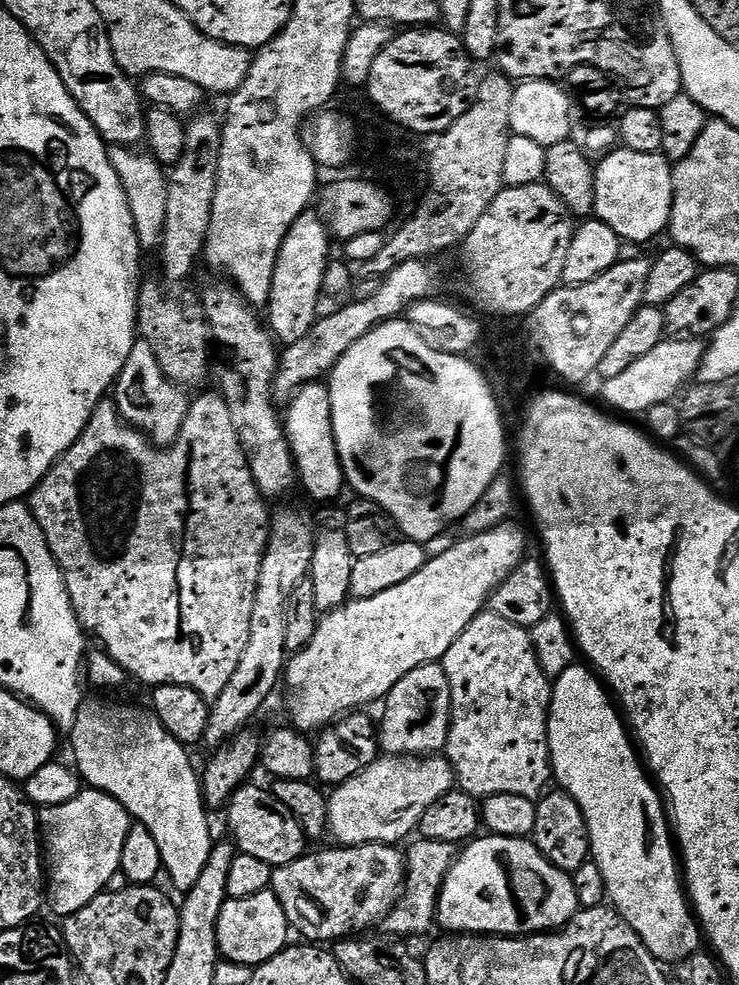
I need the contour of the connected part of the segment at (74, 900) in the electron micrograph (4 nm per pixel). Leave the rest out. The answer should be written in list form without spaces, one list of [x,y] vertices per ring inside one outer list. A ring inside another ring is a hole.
[[[86,698],[80,704],[70,739],[72,752],[76,755],[74,764],[83,783],[100,792],[82,790],[62,806],[39,809],[42,844],[46,849],[47,907],[52,907],[57,917],[63,918],[82,910],[82,906],[89,904],[95,896],[107,889],[110,878],[114,878],[114,874],[120,871],[122,846],[130,827],[128,812],[135,823],[146,826],[146,830],[154,834],[154,842],[158,842],[158,850],[162,850],[166,880],[168,876],[169,882],[177,888],[177,893],[183,894],[192,889],[206,867],[206,858],[210,858],[214,837],[208,825],[210,812],[204,802],[202,780],[198,768],[196,772],[188,757],[189,749],[178,743],[151,711],[143,712],[132,704],[111,704],[108,700],[92,698]]]

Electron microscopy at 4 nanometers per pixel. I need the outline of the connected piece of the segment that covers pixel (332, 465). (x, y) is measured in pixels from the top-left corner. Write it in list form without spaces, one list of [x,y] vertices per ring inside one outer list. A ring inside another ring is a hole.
[[[317,382],[315,384],[307,384],[302,387],[293,396],[288,404],[287,412],[284,418],[285,432],[288,435],[288,444],[291,446],[293,459],[296,462],[298,478],[301,487],[313,496],[318,504],[328,504],[336,499],[342,488],[346,486],[344,479],[344,468],[341,466],[340,452],[337,450],[337,442],[334,438],[333,430],[333,414],[330,406],[330,394],[325,383]]]

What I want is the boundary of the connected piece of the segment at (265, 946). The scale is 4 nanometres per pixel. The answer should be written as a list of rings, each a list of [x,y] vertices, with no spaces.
[[[270,890],[254,894],[254,898],[228,900],[218,914],[218,946],[220,955],[230,963],[257,965],[265,964],[284,948],[289,947],[290,925],[282,902]]]

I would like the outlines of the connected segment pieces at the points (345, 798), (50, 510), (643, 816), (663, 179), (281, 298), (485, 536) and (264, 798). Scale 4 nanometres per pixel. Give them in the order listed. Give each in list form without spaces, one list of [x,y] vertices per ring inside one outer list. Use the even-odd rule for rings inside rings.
[[[443,755],[389,756],[377,758],[366,770],[344,784],[335,785],[328,796],[328,832],[340,846],[357,844],[399,845],[420,827],[422,814],[442,794],[457,787],[456,771]]]
[[[223,395],[200,396],[191,401],[186,414],[186,422],[182,422],[182,430],[178,438],[167,446],[157,446],[144,435],[126,423],[111,399],[101,400],[99,406],[90,414],[90,422],[86,422],[86,430],[66,450],[66,454],[58,457],[51,470],[40,480],[38,487],[32,491],[30,507],[58,566],[64,575],[66,590],[70,594],[70,602],[74,606],[74,614],[81,628],[89,637],[100,639],[99,647],[107,652],[122,670],[127,672],[133,681],[141,680],[144,684],[159,686],[177,684],[186,686],[206,701],[213,701],[226,690],[226,682],[230,682],[238,662],[242,662],[242,654],[246,651],[246,642],[250,642],[250,614],[254,614],[254,598],[258,590],[258,574],[262,570],[262,558],[268,545],[268,526],[270,512],[266,501],[256,488],[254,478],[250,474],[250,466],[246,462],[246,454],[240,445],[238,430],[234,430],[234,422],[230,419],[230,410],[226,406]]]
[[[572,664],[570,670],[555,677],[552,685],[552,705],[548,711],[548,745],[555,783],[560,783],[557,785],[568,792],[574,802],[578,802],[586,818],[588,837],[592,843],[590,856],[595,860],[598,870],[602,870],[602,878],[606,878],[611,907],[637,932],[640,941],[657,960],[665,965],[672,964],[675,960],[691,961],[701,951],[702,928],[682,887],[682,872],[678,867],[678,852],[674,847],[665,801],[657,785],[650,779],[617,705],[608,701],[609,693],[605,685],[591,667],[583,668],[582,664]]]
[[[623,146],[617,147],[615,150],[608,153],[595,165],[596,177],[594,178],[594,202],[596,203],[595,219],[606,222],[606,226],[610,226],[610,230],[614,230],[614,234],[618,234],[621,241],[628,242],[633,240],[636,244],[644,244],[647,240],[655,238],[659,232],[663,233],[668,227],[668,219],[672,213],[672,170],[673,165],[670,163],[667,156],[660,152],[635,152]]]
[[[309,210],[296,219],[294,226],[290,226],[288,236],[282,242],[278,262],[274,266],[274,286],[270,286],[270,298],[266,305],[267,327],[281,345],[298,342],[298,338],[304,337],[306,330],[310,330],[310,326],[317,322],[316,307],[322,301],[322,278],[330,259],[328,240],[330,233],[327,224],[315,211]]]
[[[505,522],[485,532],[473,532],[465,535],[465,540],[460,540],[457,544],[450,545],[445,552],[438,553],[433,560],[432,557],[425,559],[422,570],[418,570],[418,574],[414,574],[414,578],[406,578],[406,582],[401,582],[399,586],[393,586],[390,590],[382,590],[382,594],[374,594],[374,598],[366,598],[365,600],[349,599],[348,603],[343,604],[342,607],[335,608],[333,612],[327,613],[316,628],[314,638],[310,638],[310,642],[305,648],[295,653],[286,664],[288,708],[292,711],[293,720],[291,720],[291,723],[305,734],[312,734],[312,731],[315,733],[317,730],[323,730],[333,722],[341,719],[345,714],[367,709],[367,704],[372,704],[375,700],[377,702],[383,701],[390,694],[390,690],[394,686],[398,686],[398,682],[402,682],[402,678],[406,674],[410,674],[410,670],[418,670],[423,664],[435,664],[443,661],[446,650],[450,650],[450,646],[454,646],[458,634],[462,634],[462,630],[466,630],[466,626],[470,626],[470,622],[474,617],[489,607],[493,590],[503,580],[510,578],[513,570],[526,558],[526,552],[524,552],[524,532],[518,525],[512,523]]]
[[[245,783],[244,787],[236,789],[226,805],[228,828],[233,836],[231,839],[240,852],[251,854],[253,858],[271,864],[273,868],[281,868],[305,855],[310,841],[298,818],[290,814],[290,809],[282,806],[282,802],[278,802],[278,798],[267,787],[259,788],[252,783]]]

